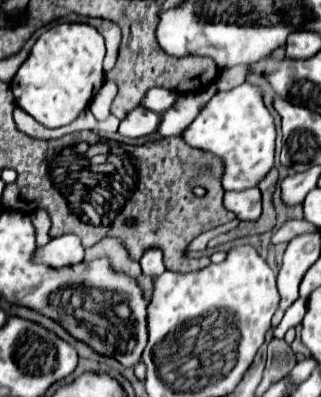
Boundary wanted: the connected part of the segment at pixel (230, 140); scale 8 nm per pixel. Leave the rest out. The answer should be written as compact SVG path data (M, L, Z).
M244 83L230 91L216 91L216 95L208 101L208 105L184 131L184 141L190 147L198 149L202 147L224 161L224 175L222 175L224 189L256 187L256 183L274 165L274 141L276 141L274 121L264 105L262 89Z

